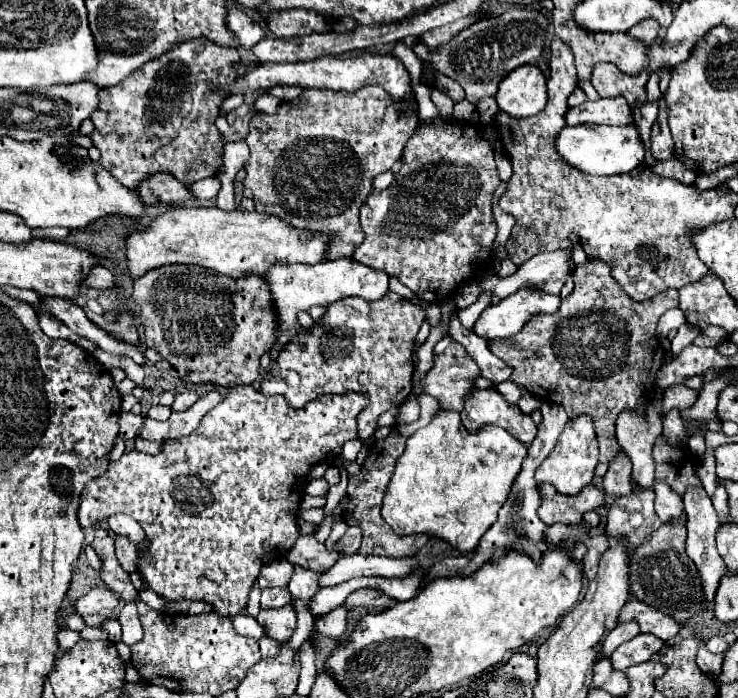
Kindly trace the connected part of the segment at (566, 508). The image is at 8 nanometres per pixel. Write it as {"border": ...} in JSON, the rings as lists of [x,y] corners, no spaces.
{"border":[[[539,485],[541,505],[539,505],[539,519],[545,525],[555,523],[579,523],[585,511],[597,509],[605,501],[605,493],[593,485],[587,485],[579,495],[561,495],[555,491],[553,485]]]}

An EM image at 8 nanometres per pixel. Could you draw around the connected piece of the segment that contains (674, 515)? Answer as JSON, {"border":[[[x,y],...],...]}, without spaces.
{"border":[[[655,481],[655,513],[663,523],[675,521],[683,515],[681,497],[663,481]]]}

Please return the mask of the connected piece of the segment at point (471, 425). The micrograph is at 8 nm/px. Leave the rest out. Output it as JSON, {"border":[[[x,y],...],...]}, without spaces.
{"border":[[[495,387],[469,391],[465,409],[461,411],[461,419],[471,433],[491,423],[507,429],[525,445],[529,445],[537,433],[537,425],[533,423],[533,419],[525,415],[517,405],[505,401],[505,397]]]}

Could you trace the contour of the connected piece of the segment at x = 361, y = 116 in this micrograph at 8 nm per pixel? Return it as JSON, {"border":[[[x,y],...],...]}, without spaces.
{"border":[[[367,85],[353,93],[303,89],[297,99],[281,103],[275,115],[257,113],[253,117],[251,131],[245,139],[251,157],[245,165],[247,177],[243,185],[253,191],[259,213],[275,215],[295,229],[331,235],[333,239],[325,249],[325,259],[353,259],[355,247],[363,241],[359,209],[373,191],[373,177],[389,171],[393,163],[401,159],[403,147],[413,135],[417,123],[417,117],[403,117],[399,105],[395,105],[377,85]]]}

